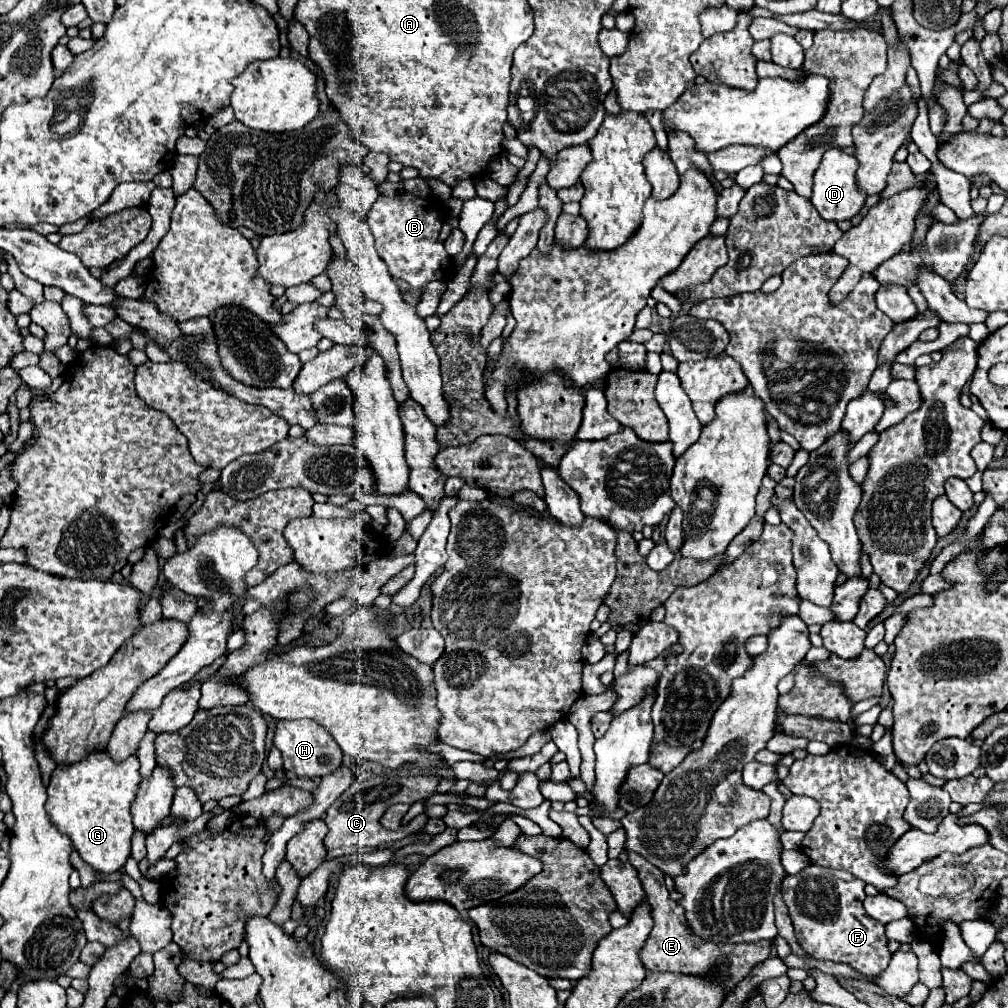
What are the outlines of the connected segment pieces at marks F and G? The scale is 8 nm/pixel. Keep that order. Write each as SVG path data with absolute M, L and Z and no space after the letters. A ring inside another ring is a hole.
M809 864L799 874L783 878L781 894L789 910L789 918L793 920L797 940L813 958L847 962L865 976L877 976L887 968L891 952L887 950L885 926L869 918L863 910L863 880L843 870Z
M107 752L89 754L79 764L57 766L47 786L47 814L55 828L71 838L73 848L81 858L105 878L123 868L131 854L131 838L135 834L131 822L131 804L139 790L139 760L137 756L115 764Z

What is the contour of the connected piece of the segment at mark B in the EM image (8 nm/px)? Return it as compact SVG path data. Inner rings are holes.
M409 192L397 196L379 194L367 214L367 224L375 236L375 248L387 262L391 276L409 284L409 290L401 292L401 298L405 304L411 304L411 308L421 302L425 284L437 278L447 278L449 270L455 270L453 258L445 252L445 246L439 240L443 218L441 212L433 206L433 200L419 198Z

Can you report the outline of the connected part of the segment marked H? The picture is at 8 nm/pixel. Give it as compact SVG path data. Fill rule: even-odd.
M279 720L273 744L281 750L285 770L295 772L299 778L321 778L341 766L341 748L335 744L335 740L331 740L331 734L313 720Z

